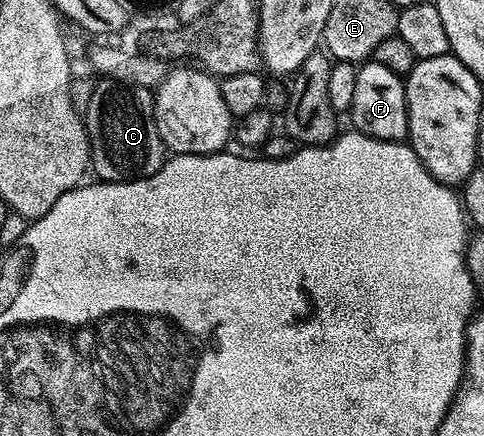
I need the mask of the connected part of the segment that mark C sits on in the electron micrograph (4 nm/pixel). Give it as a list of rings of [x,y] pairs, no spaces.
[[[99,80],[87,98],[87,114],[85,110],[87,138],[91,141],[90,169],[95,170],[94,177],[101,182],[132,182],[138,178],[153,176],[163,167],[165,147],[158,134],[155,119],[155,95],[148,87],[132,86],[126,82]]]

